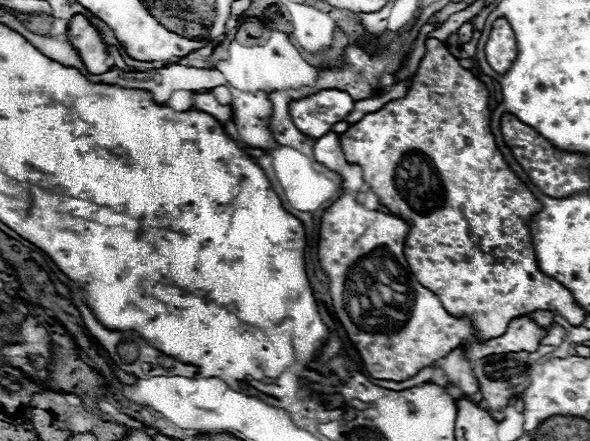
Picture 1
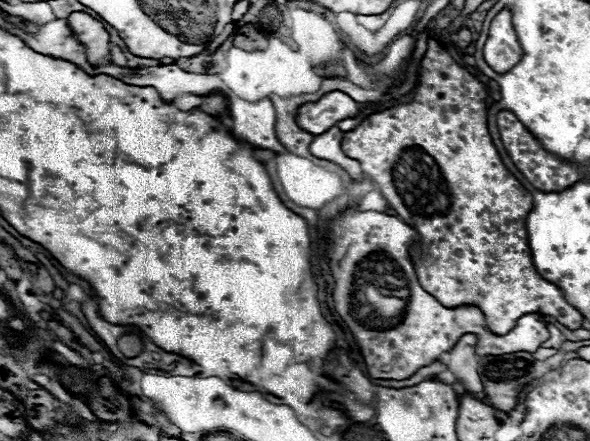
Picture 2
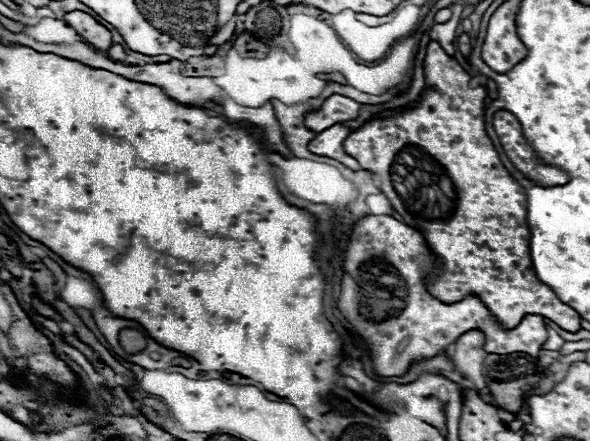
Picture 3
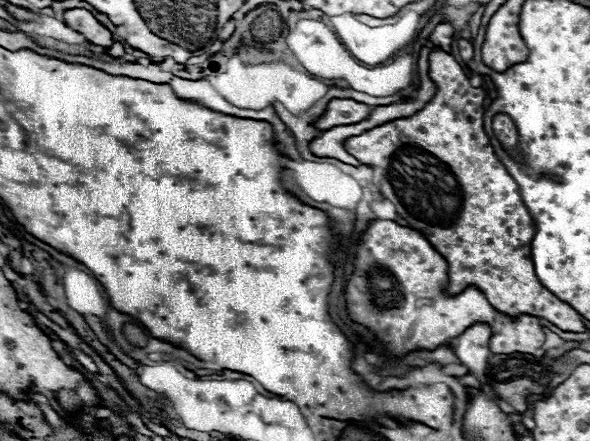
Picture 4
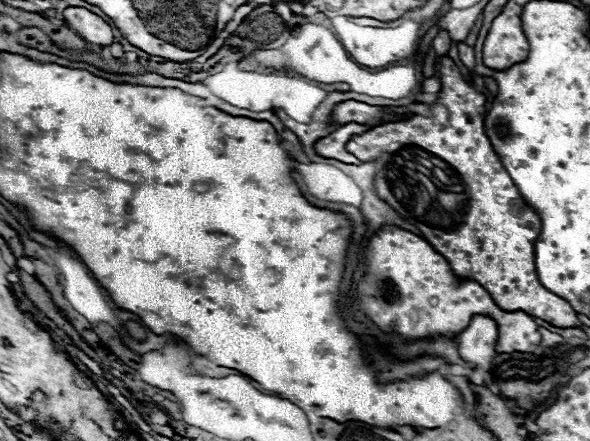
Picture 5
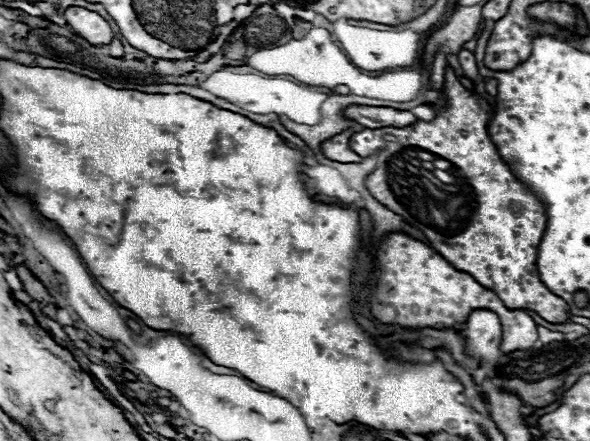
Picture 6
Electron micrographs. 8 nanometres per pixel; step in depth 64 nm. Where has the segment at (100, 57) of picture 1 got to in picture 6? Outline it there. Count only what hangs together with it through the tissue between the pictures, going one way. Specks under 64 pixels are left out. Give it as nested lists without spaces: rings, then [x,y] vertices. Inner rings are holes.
[[[70,6],[64,12],[66,24],[76,30],[78,36],[88,40],[90,44],[110,44],[112,42],[112,30],[110,24],[96,12],[80,8],[80,6]]]

